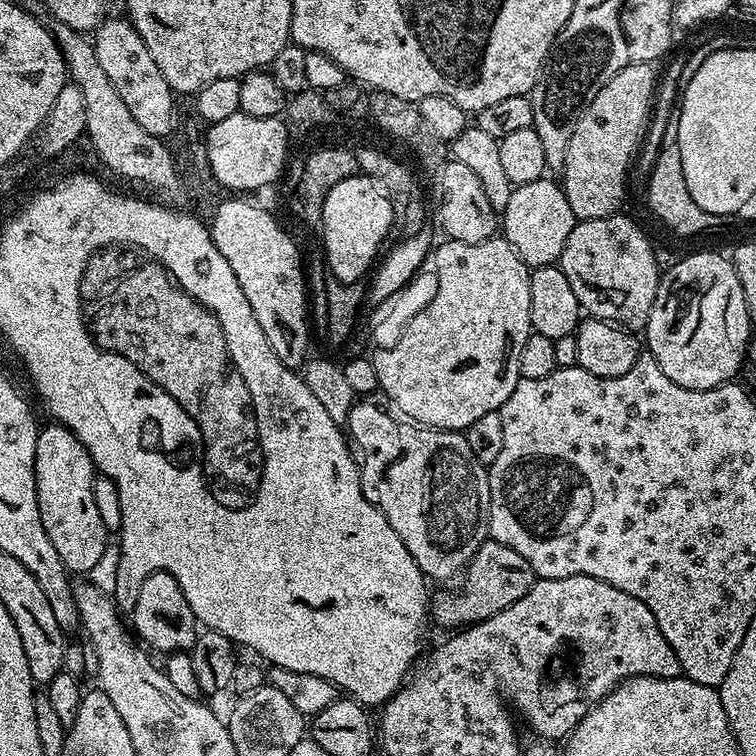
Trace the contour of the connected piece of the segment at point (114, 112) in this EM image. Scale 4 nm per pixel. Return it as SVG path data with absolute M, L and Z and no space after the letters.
M52 20L52 37L60 47L67 75L82 90L82 100L86 102L86 140L92 143L96 156L116 176L133 180L136 184L149 184L152 188L177 187L176 162L172 158L169 145L154 134L146 134L138 122L130 115L126 102L114 90L110 78L106 78L102 66L98 66L96 45L85 33L66 26L66 22Z

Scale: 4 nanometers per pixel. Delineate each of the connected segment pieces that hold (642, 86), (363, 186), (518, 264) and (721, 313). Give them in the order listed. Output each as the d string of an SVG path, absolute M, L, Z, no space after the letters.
M633 62L618 70L618 74L614 74L614 78L598 90L594 102L590 102L582 118L578 118L574 134L570 134L570 146L566 146L566 162L562 169L562 187L577 221L615 216L623 209L620 207L624 204L624 187L628 184L628 178L630 182L630 165L637 159L648 132L648 122L652 119L658 85L658 72L652 68L655 67L648 62Z
M351 176L326 194L320 224L324 228L324 256L332 271L329 273L345 282L363 281L363 276L373 271L384 239L393 231L391 200L385 189L371 183L368 176Z
M493 238L486 242L474 242L473 244L445 239L438 246L438 266L434 271L438 274L438 290L434 293L430 306L426 306L426 310L418 310L417 316L406 326L398 346L390 346L390 350L375 349L371 353L370 359L374 370L378 370L379 391L388 395L389 402L393 404L391 407L401 417L426 428L445 428L451 432L464 432L470 426L470 422L482 418L482 414L499 412L506 402L506 398L510 398L510 394L514 394L516 383L521 380L518 370L518 354L522 354L522 345L526 342L526 338L533 333L530 322L530 282L528 281L530 269L527 264L522 262L520 255L508 245L507 240Z
M692 252L677 264L663 269L654 306L650 306L650 318L642 332L648 335L647 351L656 359L658 366L662 366L662 374L666 374L670 382L678 382L678 386L686 386L690 390L710 390L719 384L729 383L735 377L732 375L739 370L740 363L745 363L748 345L753 339L752 328L754 322L746 310L746 294L742 294L742 282L738 282L731 259L716 252Z

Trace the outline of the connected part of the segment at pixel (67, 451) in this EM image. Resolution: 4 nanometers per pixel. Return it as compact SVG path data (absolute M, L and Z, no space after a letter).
M48 422L48 425L45 428L43 425L36 434L34 474L38 514L42 514L46 538L54 542L58 558L62 558L69 573L87 574L94 570L98 558L102 558L102 550L110 547L110 533L106 526L102 526L98 505L94 502L94 469L86 446L78 442L78 438L69 428Z

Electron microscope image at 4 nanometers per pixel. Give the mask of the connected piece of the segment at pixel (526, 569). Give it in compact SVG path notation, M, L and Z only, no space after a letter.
M487 539L484 545L476 551L471 564L463 577L464 585L460 592L444 592L433 599L430 604L430 616L448 630L463 630L469 624L480 624L486 618L498 614L498 610L506 610L506 606L514 606L526 590L534 582L534 573L530 562L522 558L522 554L510 550L510 546L502 546L502 542Z

